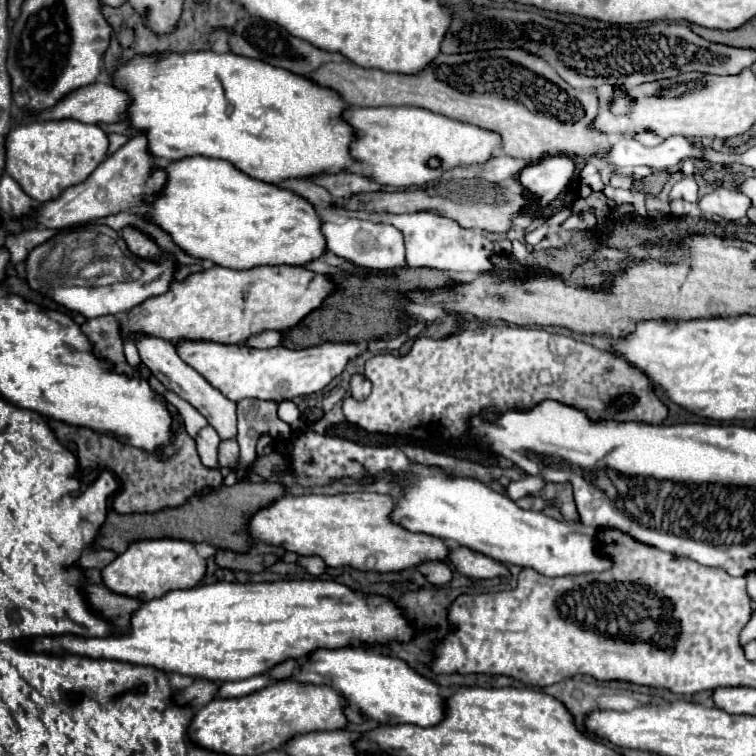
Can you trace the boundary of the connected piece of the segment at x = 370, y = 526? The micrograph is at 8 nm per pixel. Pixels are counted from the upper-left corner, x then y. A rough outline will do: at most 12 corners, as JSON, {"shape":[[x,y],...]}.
{"shape":[[386,494],[284,496],[254,538],[328,566],[402,572],[450,548]]}

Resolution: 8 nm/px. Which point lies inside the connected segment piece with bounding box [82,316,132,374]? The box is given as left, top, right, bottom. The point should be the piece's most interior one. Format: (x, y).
(103, 332)

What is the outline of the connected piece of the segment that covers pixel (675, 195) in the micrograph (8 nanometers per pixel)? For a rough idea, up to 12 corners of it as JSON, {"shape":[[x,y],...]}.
{"shape":[[682,178],[668,194],[672,200],[698,200],[694,178]]}

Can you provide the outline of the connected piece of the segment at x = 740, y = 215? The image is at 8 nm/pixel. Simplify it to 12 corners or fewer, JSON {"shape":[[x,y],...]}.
{"shape":[[716,188],[698,202],[704,216],[750,224],[752,202],[742,192]]}

